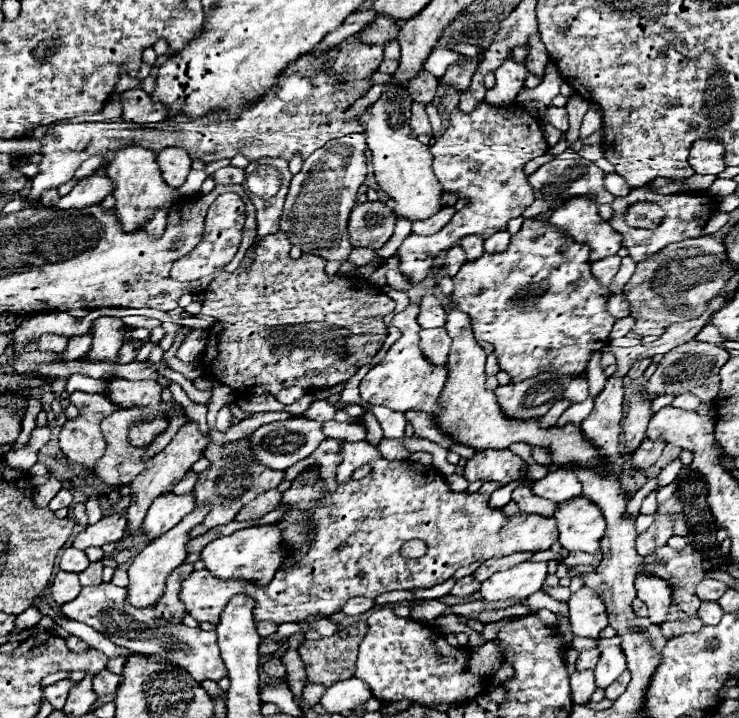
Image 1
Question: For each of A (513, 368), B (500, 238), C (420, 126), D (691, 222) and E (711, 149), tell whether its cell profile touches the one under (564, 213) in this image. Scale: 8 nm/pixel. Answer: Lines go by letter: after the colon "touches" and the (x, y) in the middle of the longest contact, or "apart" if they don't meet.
A: touches (571, 239)
B: apart
C: apart
D: touches (617, 231)
E: apart

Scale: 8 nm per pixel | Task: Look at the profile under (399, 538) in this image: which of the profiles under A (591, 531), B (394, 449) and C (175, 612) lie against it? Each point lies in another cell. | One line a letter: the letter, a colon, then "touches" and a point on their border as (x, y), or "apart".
A: touches (556, 527)
B: touches (388, 457)
C: touches (179, 594)

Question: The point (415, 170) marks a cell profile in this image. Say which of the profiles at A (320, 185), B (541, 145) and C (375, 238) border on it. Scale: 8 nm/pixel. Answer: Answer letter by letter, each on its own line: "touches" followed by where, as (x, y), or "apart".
A: touches (366, 145)
B: touches (433, 170)
C: touches (392, 210)

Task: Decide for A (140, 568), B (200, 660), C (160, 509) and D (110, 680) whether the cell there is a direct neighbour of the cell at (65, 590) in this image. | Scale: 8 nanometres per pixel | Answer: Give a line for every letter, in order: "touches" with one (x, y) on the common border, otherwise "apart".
A: apart
B: touches (72, 599)
C: apart
D: apart

